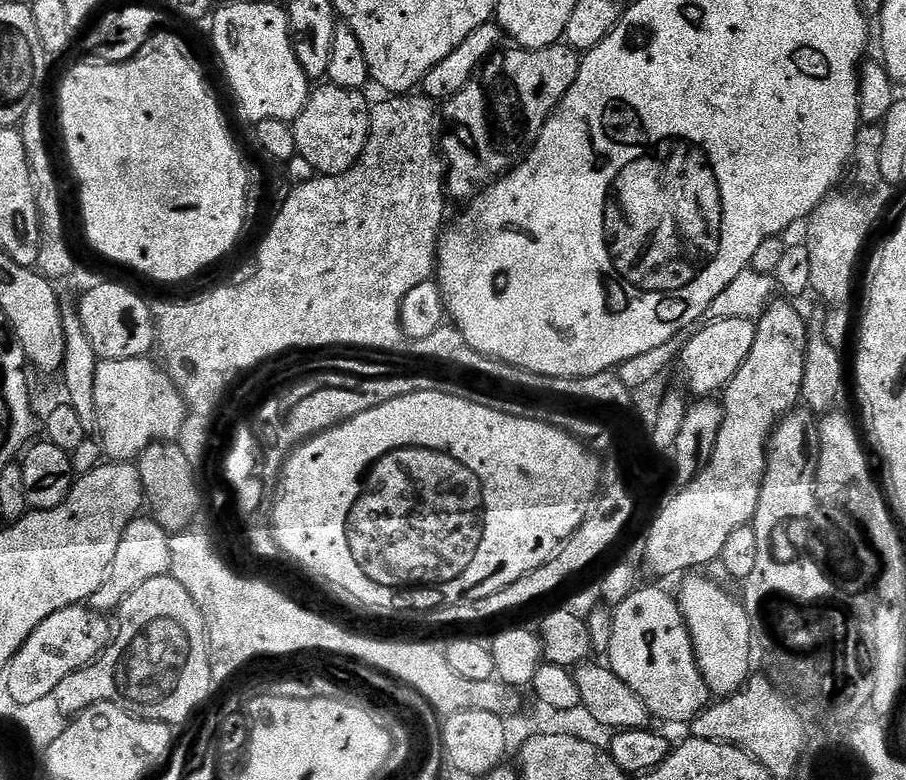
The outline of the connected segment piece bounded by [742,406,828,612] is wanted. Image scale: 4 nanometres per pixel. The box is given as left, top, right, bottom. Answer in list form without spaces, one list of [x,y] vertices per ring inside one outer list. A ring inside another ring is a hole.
[[[800,406],[788,413],[777,424],[768,442],[768,461],[762,478],[762,490],[758,494],[758,510],[752,520],[751,528],[758,534],[758,559],[750,578],[742,581],[745,610],[757,611],[768,597],[774,597],[779,591],[800,596],[824,595],[828,592],[828,581],[820,576],[812,564],[794,561],[787,555],[776,556],[776,540],[784,535],[790,522],[796,516],[809,513],[812,508],[814,479],[809,476],[810,464],[818,457],[820,434],[818,420],[807,408]]]

